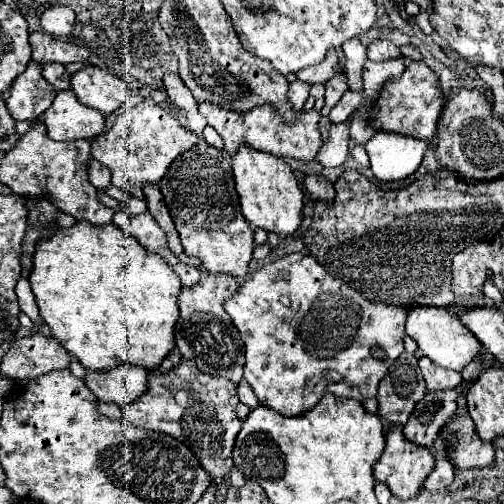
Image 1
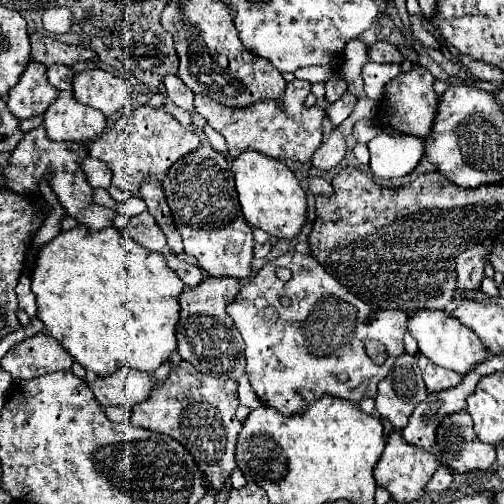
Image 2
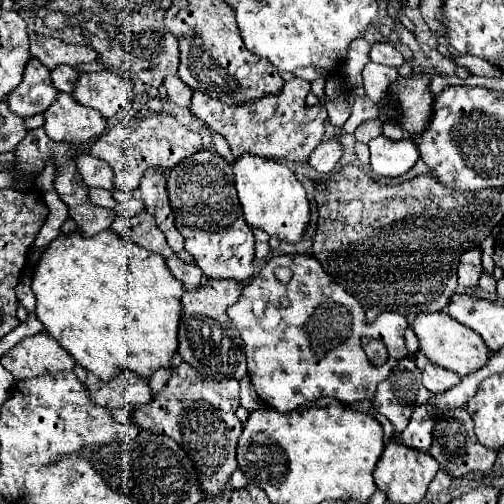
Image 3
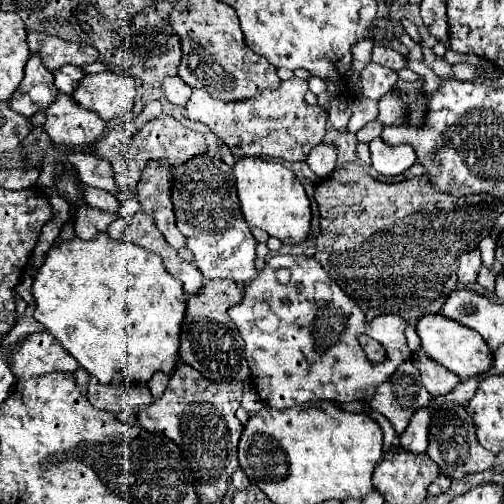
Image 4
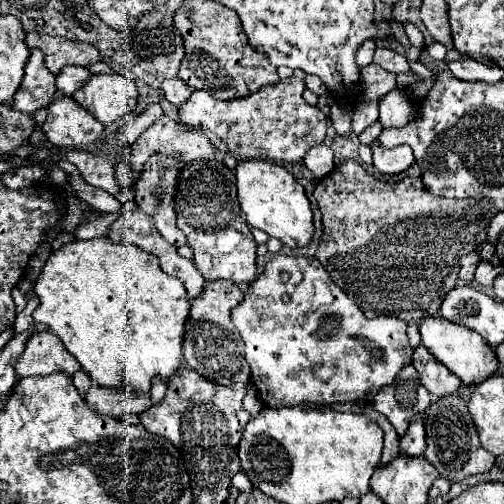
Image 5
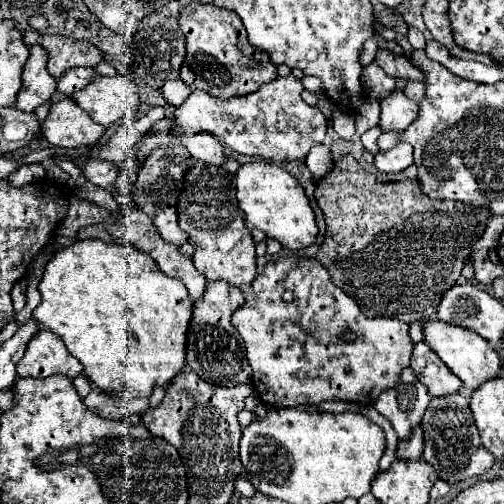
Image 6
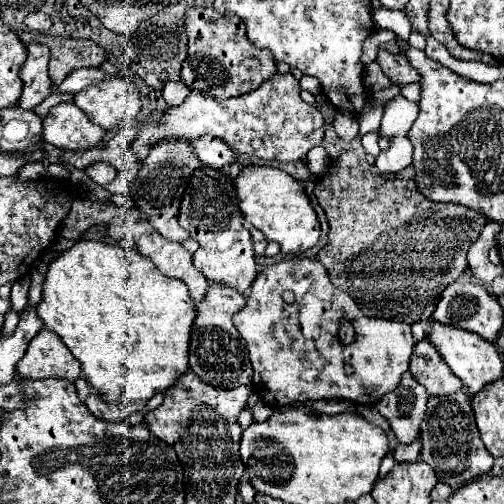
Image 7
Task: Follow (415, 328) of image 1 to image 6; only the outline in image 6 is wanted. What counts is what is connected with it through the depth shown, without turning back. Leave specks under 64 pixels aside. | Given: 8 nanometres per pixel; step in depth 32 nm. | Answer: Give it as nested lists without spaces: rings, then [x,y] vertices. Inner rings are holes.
[[[428,320],[424,324],[424,342],[430,344],[432,350],[436,350],[440,360],[464,382],[468,390],[476,390],[484,382],[496,378],[502,368],[502,360],[498,352],[488,344],[488,340],[482,340],[482,336],[476,336],[476,332],[468,332],[460,326],[440,324],[440,320]]]

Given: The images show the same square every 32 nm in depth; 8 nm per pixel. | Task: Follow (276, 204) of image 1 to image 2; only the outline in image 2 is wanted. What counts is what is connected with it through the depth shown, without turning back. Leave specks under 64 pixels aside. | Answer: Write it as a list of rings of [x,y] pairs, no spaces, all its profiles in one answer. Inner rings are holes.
[[[242,152],[232,162],[236,192],[240,198],[242,214],[252,228],[262,228],[270,236],[296,240],[306,222],[306,190],[300,186],[294,172],[284,164],[258,152]]]

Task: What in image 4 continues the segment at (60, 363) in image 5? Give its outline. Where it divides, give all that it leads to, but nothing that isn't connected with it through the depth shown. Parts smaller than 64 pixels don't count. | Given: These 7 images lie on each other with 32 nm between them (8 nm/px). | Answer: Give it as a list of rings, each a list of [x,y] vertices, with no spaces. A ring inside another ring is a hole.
[[[50,332],[30,334],[16,358],[12,356],[12,372],[16,378],[44,376],[50,372],[76,372],[76,360],[62,348],[62,344],[50,336]]]

